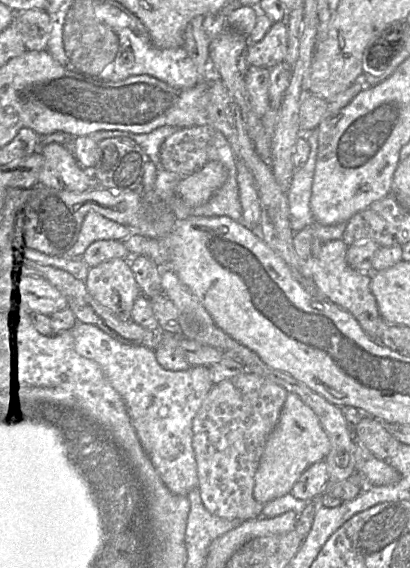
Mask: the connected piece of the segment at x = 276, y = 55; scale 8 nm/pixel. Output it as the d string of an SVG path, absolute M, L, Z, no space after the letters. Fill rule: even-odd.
M285 21L274 22L260 41L248 44L245 53L248 65L270 69L285 62L287 34Z

